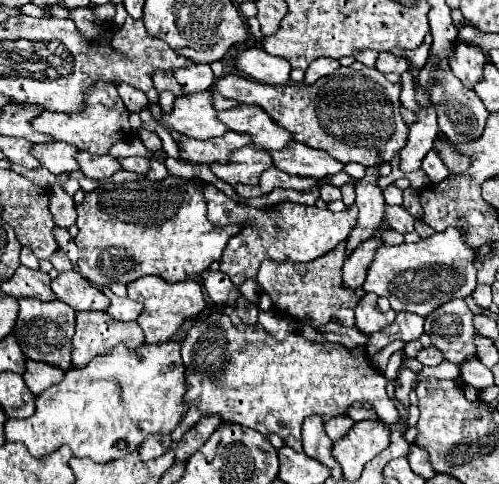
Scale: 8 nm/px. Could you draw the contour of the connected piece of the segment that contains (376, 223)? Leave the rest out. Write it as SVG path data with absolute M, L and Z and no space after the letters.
M368 167L364 179L356 183L356 205L360 209L358 223L348 235L348 253L352 253L362 241L370 239L380 227L384 217L384 195L378 187L380 167Z

